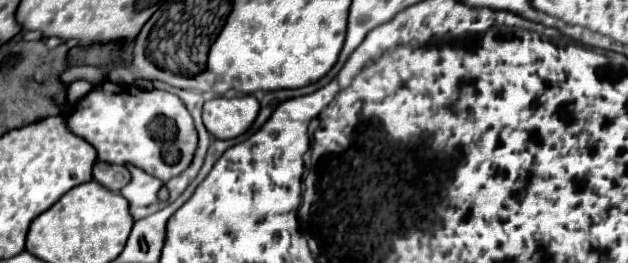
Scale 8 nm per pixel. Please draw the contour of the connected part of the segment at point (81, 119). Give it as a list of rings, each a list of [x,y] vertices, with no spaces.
[[[103,80],[73,106],[65,122],[69,132],[81,136],[97,150],[97,160],[133,164],[163,182],[179,176],[197,150],[191,114],[175,94],[165,90],[143,90]]]

